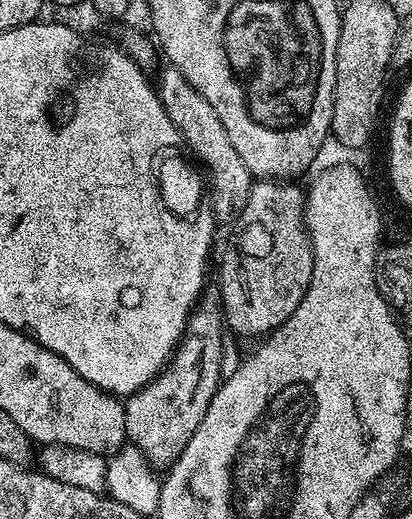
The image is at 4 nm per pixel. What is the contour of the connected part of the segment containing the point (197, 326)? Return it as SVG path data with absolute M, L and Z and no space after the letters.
M202 291L197 306L189 316L189 325L168 365L149 384L133 392L124 401L125 434L157 470L168 469L183 454L187 442L195 434L199 422L207 414L207 406L223 379L221 372L221 301L216 291Z

